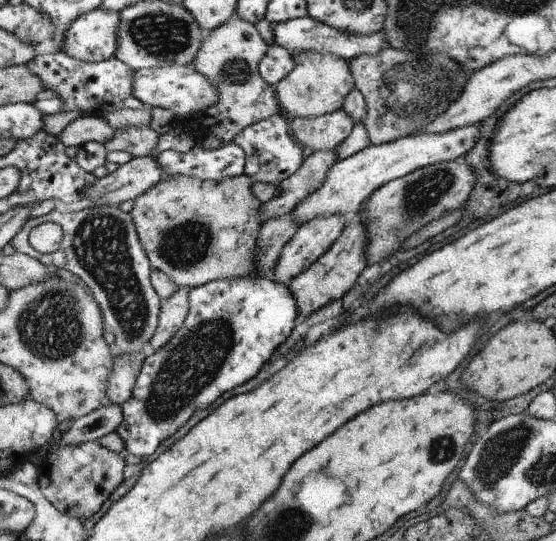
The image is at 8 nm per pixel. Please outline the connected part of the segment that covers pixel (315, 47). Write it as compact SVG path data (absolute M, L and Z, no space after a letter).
M310 16L288 20L282 24L272 24L272 31L274 44L282 46L287 53L311 51L332 54L344 58L347 62L352 60L353 57L361 55L361 53L375 54L381 52L382 48L389 47L389 41L385 37L383 29L369 36L358 36L357 34L347 34L345 31L334 29L332 26L316 21Z

